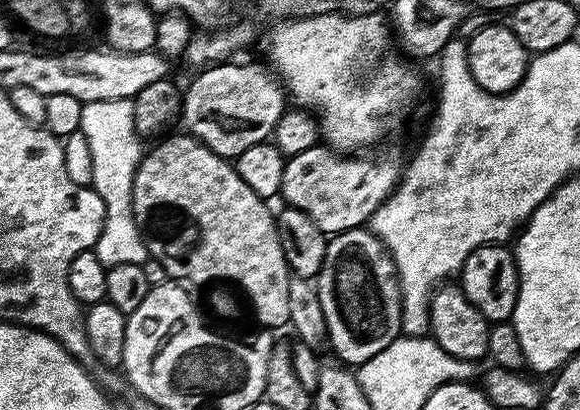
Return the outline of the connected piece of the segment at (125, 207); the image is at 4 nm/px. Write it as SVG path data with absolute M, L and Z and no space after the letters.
M101 99L86 102L81 111L79 132L85 135L89 143L89 155L93 155L91 185L105 203L105 227L94 247L97 259L101 259L101 263L108 267L117 263L143 265L149 254L143 241L143 230L133 215L133 179L145 149L134 129L133 101Z

